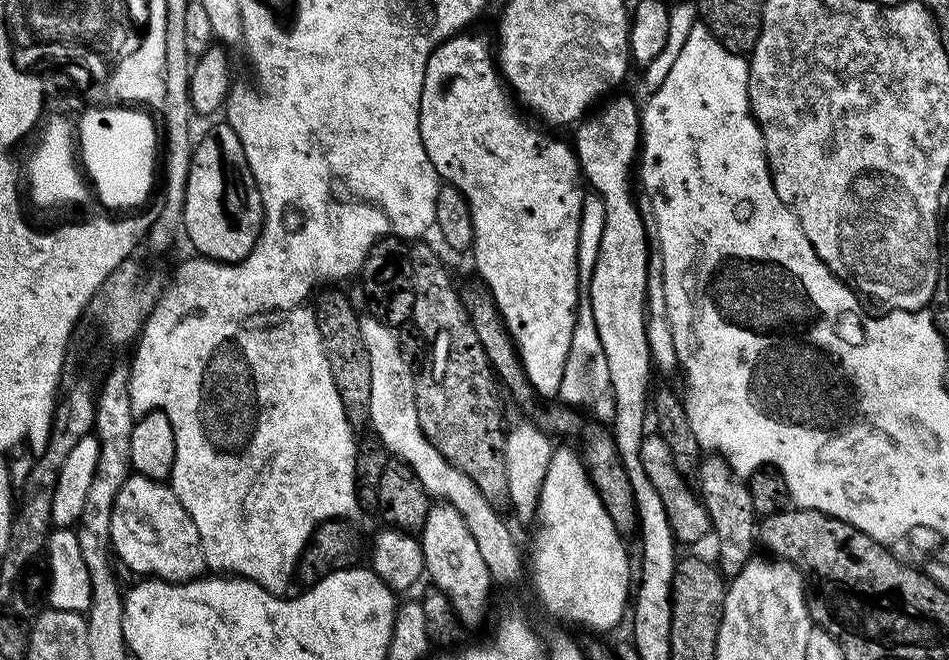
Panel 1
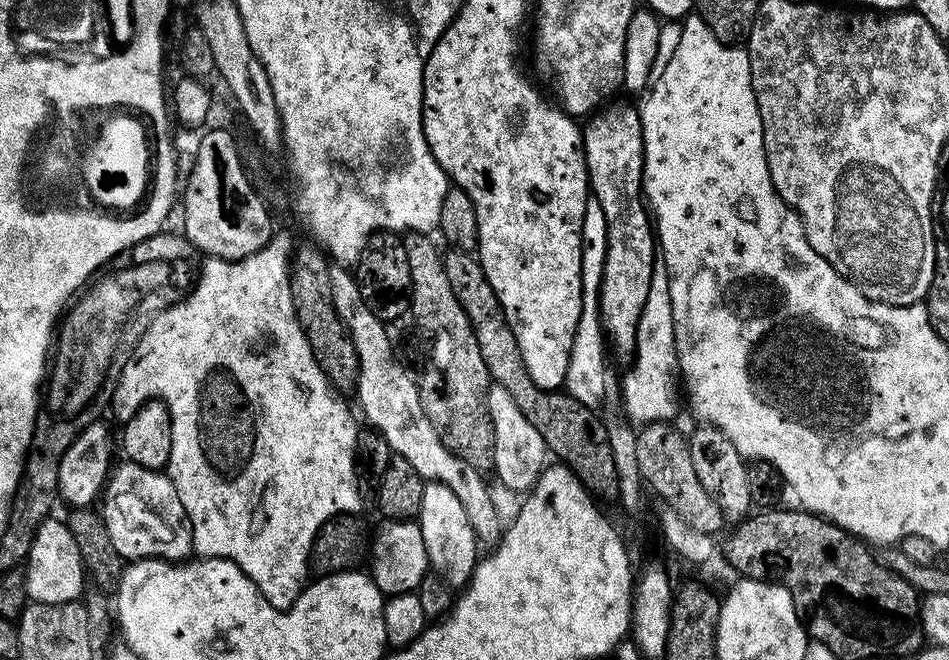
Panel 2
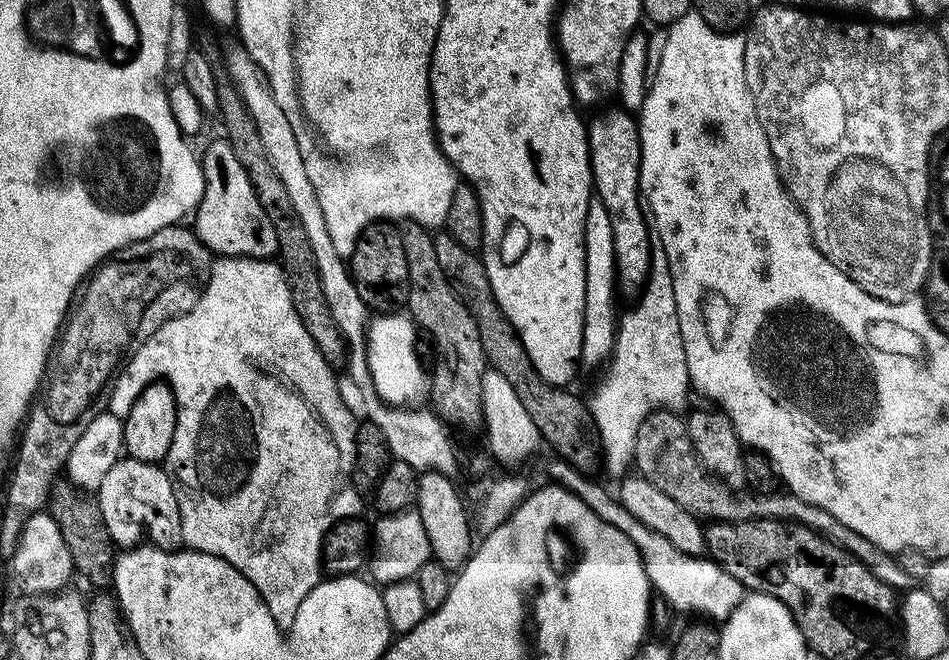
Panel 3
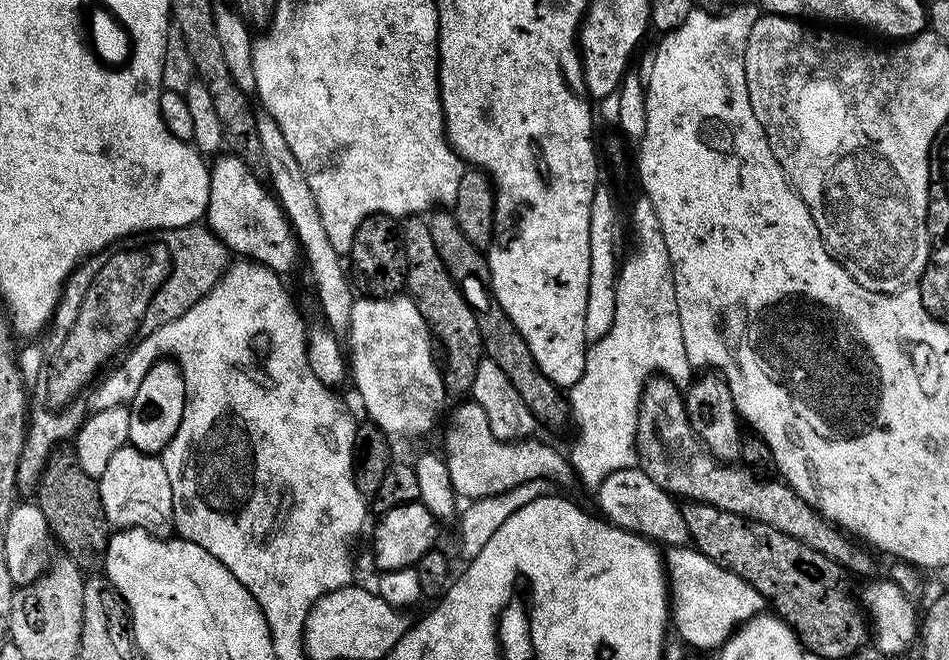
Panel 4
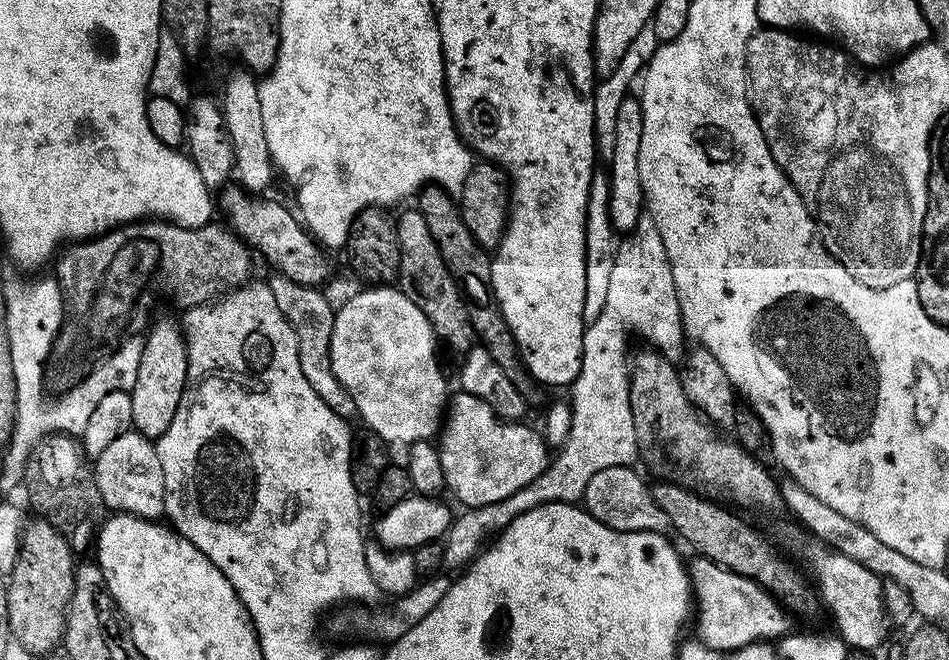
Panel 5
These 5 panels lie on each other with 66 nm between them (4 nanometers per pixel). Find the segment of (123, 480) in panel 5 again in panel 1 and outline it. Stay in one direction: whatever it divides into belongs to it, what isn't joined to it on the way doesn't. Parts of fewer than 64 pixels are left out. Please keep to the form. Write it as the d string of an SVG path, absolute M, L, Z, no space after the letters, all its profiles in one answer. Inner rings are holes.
M129 475L114 498L110 534L115 559L119 563L121 560L130 571L137 572L137 577L183 584L185 580L197 579L205 571L198 526L194 526L190 514L186 514L182 502L178 502L167 483Z

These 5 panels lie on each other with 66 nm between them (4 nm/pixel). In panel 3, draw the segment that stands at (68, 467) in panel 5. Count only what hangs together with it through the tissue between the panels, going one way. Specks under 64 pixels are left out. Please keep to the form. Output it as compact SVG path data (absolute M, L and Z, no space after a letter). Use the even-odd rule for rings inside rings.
M57 482L52 486L47 511L54 518L58 530L62 530L75 571L79 575L81 572L96 590L111 589L112 569L116 566L118 552L110 538L110 530L106 530L106 518L102 518L99 503L89 493L77 490L67 482Z

